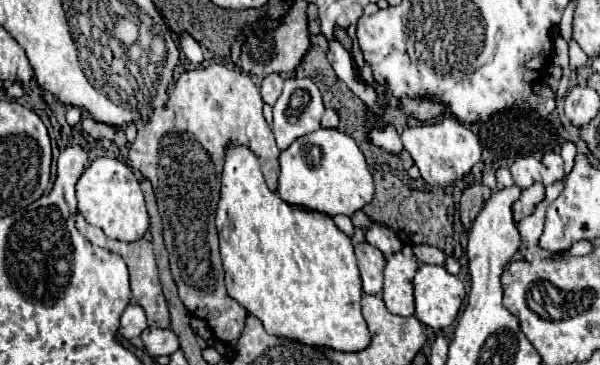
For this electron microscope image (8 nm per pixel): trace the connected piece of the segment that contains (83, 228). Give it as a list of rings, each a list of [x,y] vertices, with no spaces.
[[[76,214],[76,228],[94,244],[94,246],[100,246],[104,250],[110,250],[118,256],[122,256],[122,260],[126,262],[128,270],[130,270],[130,286],[132,286],[132,302],[138,302],[144,310],[146,310],[146,316],[148,316],[148,326],[156,326],[156,328],[168,328],[170,326],[170,318],[168,318],[168,308],[166,308],[166,300],[164,300],[164,294],[162,294],[162,288],[160,288],[160,282],[158,282],[158,270],[156,270],[156,258],[154,258],[154,252],[152,252],[152,242],[146,240],[146,238],[140,238],[136,242],[118,242],[118,240],[110,240],[106,238],[106,234],[96,228],[96,226],[90,226],[82,214]]]

